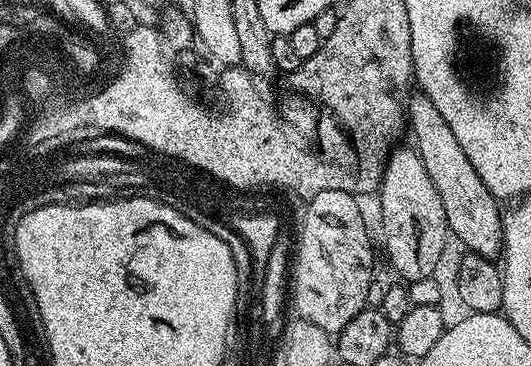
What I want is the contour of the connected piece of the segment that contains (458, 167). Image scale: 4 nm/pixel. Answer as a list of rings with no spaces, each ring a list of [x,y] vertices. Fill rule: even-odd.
[[[421,91],[409,94],[406,102],[406,119],[409,132],[414,132],[413,148],[420,155],[424,167],[428,171],[428,179],[436,187],[440,199],[444,203],[446,227],[451,234],[458,236],[458,241],[463,250],[475,253],[481,257],[491,259],[501,254],[502,247],[502,218],[503,210],[500,208],[498,198],[494,197],[488,187],[484,187],[484,179],[476,175],[476,167],[468,163],[468,155],[456,143],[456,135],[452,135],[448,123],[436,111],[432,99]]]

